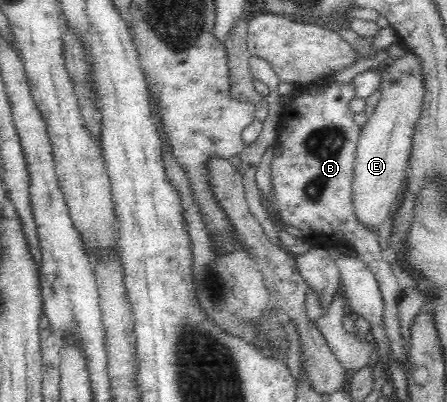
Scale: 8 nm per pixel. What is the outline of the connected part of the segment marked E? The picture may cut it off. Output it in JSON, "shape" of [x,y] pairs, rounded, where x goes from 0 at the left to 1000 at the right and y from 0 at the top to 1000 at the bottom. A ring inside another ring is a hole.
{"shape":[[[922,127],[855,164],[850,246],[821,306],[808,318],[799,356],[790,463],[790,517],[803,552],[841,570],[859,557],[872,515],[888,500],[908,440],[922,348],[942,289],[951,209],[940,149]]]}

